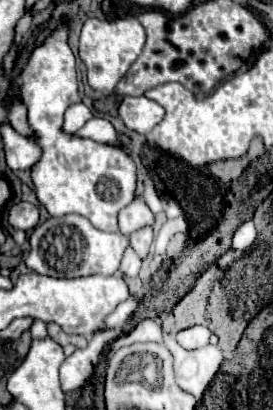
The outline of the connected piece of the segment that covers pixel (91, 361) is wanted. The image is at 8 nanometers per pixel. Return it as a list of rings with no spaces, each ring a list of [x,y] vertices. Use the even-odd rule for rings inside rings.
[[[122,325],[122,327],[112,327],[112,329],[98,331],[98,333],[90,339],[88,347],[76,349],[70,357],[66,357],[66,361],[64,361],[62,367],[60,367],[60,385],[62,385],[62,391],[64,391],[64,393],[82,387],[82,383],[92,375],[94,367],[98,365],[98,355],[100,355],[100,351],[102,351],[112,339],[116,339],[118,335],[122,335],[122,331],[124,331],[124,325]]]

